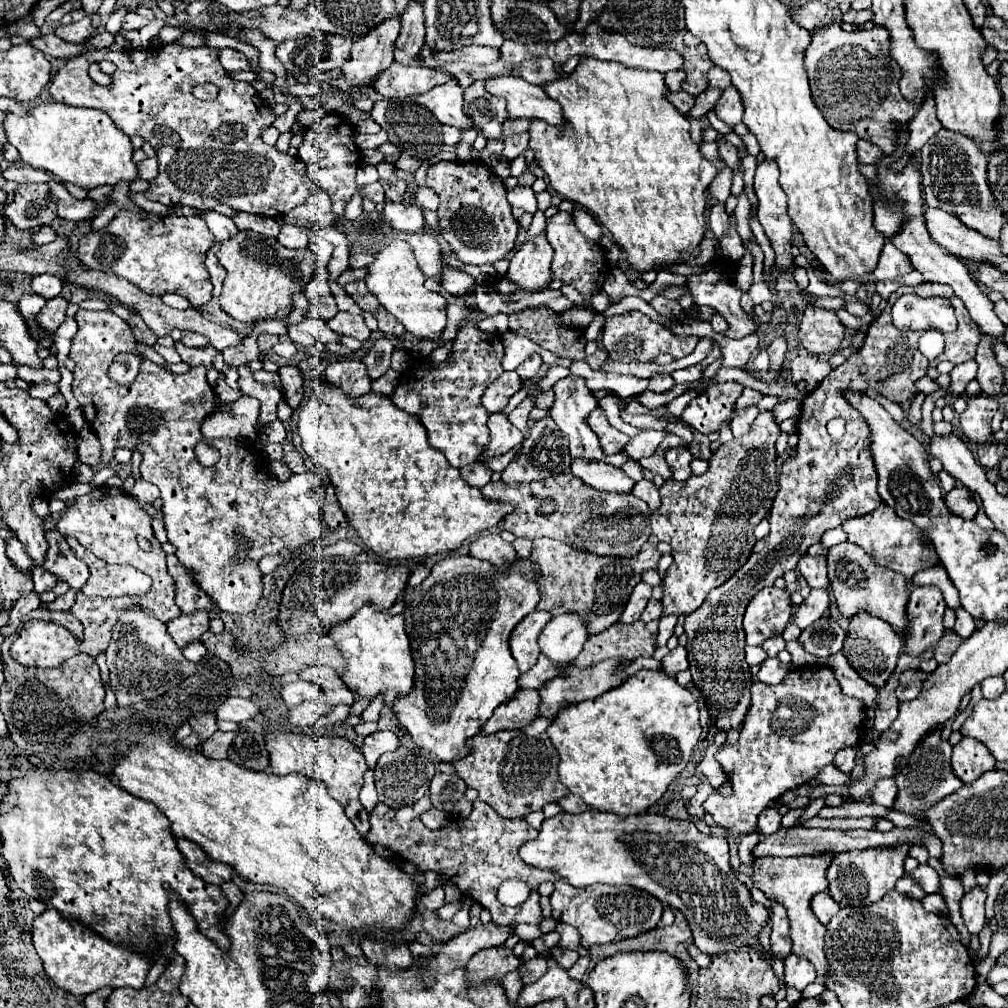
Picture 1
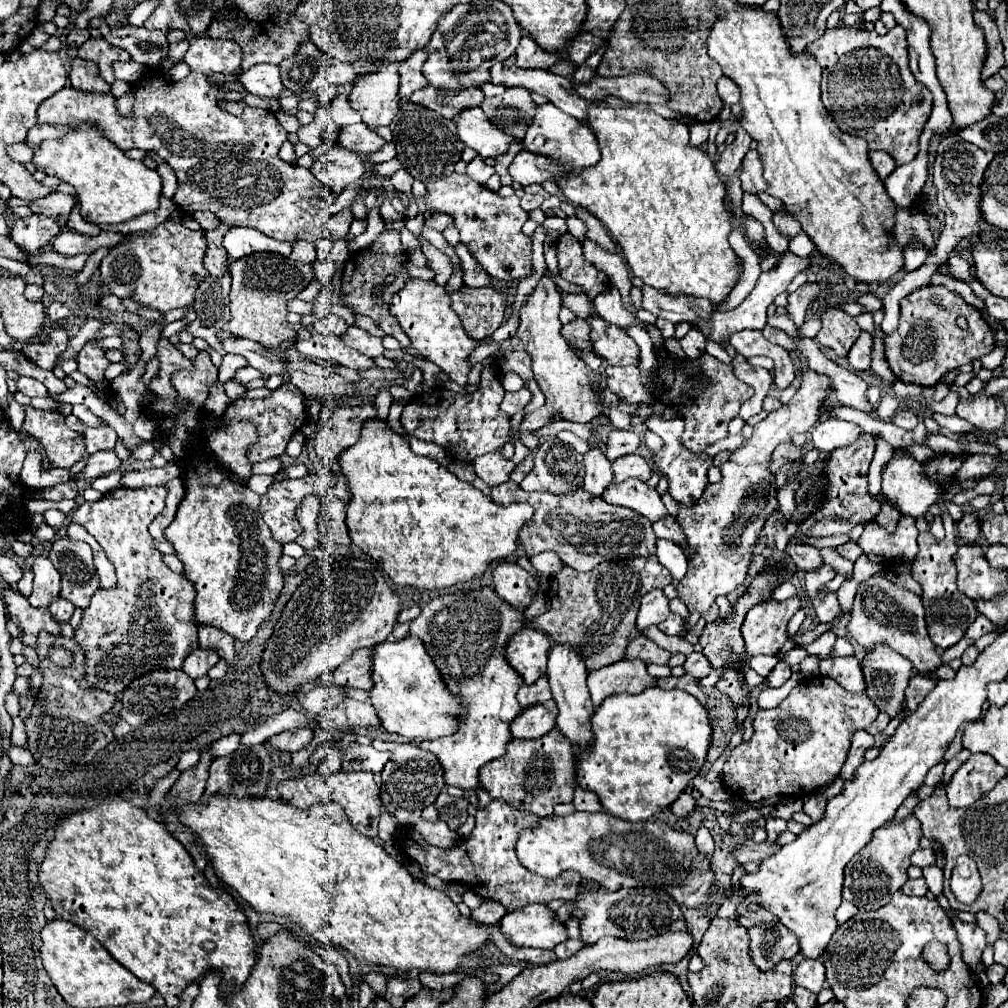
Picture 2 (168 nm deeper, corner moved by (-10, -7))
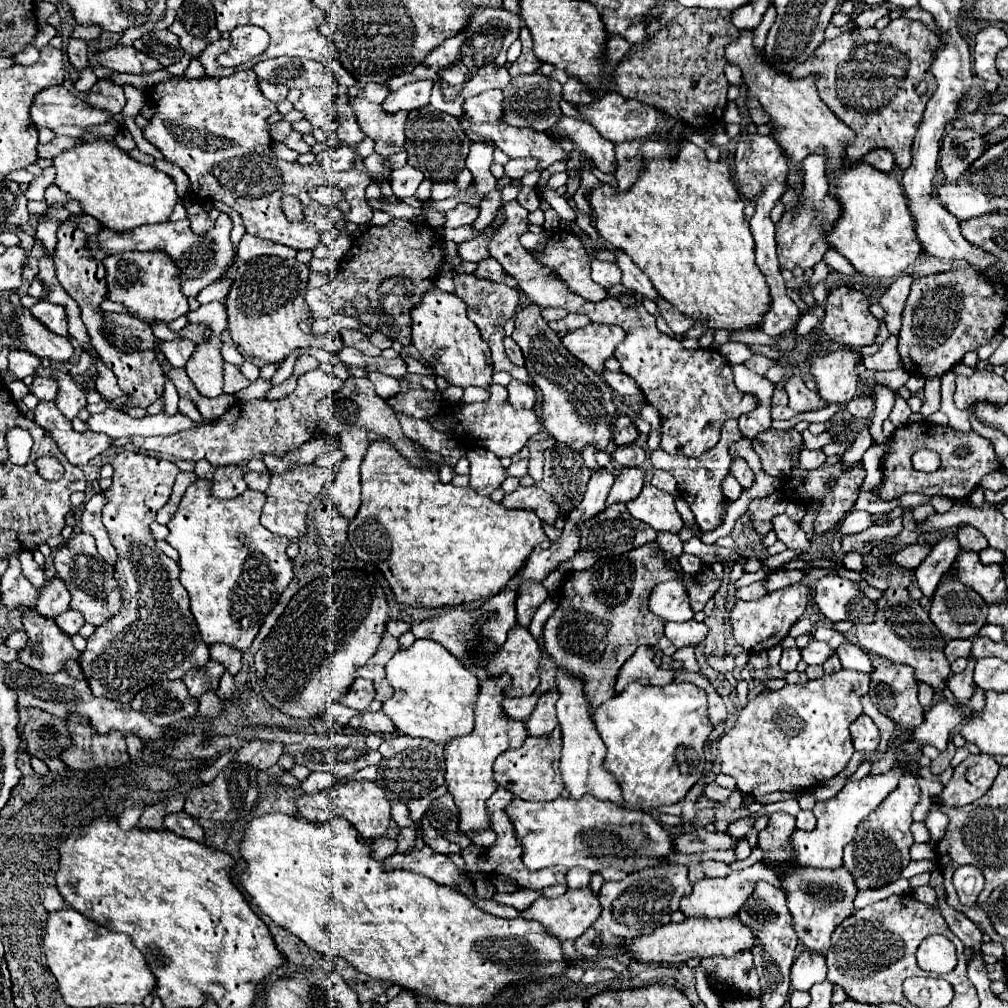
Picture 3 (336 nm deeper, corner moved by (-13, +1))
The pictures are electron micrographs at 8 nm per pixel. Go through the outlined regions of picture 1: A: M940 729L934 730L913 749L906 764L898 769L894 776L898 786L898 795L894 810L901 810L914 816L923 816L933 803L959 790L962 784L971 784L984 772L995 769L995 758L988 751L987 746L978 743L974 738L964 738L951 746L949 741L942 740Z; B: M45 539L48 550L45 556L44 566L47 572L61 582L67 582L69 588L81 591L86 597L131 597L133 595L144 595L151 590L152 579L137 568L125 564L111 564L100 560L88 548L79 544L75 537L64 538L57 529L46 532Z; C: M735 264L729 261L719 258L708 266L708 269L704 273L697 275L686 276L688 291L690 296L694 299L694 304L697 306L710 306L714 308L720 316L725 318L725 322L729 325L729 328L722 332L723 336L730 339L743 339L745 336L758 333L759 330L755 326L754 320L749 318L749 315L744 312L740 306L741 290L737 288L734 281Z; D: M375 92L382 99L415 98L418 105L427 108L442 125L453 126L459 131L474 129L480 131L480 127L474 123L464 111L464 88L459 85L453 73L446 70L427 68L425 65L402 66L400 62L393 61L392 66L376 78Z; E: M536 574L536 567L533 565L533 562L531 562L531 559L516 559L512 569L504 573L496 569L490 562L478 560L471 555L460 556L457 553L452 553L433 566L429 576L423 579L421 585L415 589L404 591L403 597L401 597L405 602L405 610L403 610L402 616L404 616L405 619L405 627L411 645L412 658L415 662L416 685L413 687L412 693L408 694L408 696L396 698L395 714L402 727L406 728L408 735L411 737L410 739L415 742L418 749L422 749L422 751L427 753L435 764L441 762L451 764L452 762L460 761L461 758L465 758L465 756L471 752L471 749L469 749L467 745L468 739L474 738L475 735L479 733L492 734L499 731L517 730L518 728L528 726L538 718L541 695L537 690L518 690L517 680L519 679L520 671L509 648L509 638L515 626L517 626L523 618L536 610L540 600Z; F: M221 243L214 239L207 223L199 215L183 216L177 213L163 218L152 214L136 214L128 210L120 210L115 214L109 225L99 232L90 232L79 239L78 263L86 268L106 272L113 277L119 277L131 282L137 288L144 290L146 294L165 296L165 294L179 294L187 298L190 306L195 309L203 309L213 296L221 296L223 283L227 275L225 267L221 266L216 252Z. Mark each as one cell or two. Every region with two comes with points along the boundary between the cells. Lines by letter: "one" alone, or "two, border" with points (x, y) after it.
A: two, border (952, 747), (950, 753), (951, 772), (962, 783)
B: two, border (65, 538), (70, 549), (88, 569), (88, 578), (80, 588), (81, 590)
C: one
D: two, border (454, 79), (436, 85), (420, 93), (415, 98)
E: two, border (518, 691), (507, 701), (503, 701), (492, 712), (482, 726), (482, 732)
F: two, border (214, 239), (204, 258), (213, 295)

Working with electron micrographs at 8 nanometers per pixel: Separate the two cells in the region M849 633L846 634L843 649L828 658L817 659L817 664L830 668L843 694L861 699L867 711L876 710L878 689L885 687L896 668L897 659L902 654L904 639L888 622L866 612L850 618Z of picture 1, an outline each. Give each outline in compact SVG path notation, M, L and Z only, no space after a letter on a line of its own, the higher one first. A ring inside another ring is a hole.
M866 612L857 613L850 618L848 628L849 633L846 634L842 651L849 665L857 671L857 674L860 674L862 680L866 680L869 685L877 689L882 689L894 672L897 659L903 652L902 635L895 632L888 622L881 621Z
M843 651L830 654L825 659L817 659L817 664L832 670L843 694L861 699L867 711L874 712L876 710L878 689L869 685L869 682L866 680L861 679L860 674L857 674L857 671L849 665Z

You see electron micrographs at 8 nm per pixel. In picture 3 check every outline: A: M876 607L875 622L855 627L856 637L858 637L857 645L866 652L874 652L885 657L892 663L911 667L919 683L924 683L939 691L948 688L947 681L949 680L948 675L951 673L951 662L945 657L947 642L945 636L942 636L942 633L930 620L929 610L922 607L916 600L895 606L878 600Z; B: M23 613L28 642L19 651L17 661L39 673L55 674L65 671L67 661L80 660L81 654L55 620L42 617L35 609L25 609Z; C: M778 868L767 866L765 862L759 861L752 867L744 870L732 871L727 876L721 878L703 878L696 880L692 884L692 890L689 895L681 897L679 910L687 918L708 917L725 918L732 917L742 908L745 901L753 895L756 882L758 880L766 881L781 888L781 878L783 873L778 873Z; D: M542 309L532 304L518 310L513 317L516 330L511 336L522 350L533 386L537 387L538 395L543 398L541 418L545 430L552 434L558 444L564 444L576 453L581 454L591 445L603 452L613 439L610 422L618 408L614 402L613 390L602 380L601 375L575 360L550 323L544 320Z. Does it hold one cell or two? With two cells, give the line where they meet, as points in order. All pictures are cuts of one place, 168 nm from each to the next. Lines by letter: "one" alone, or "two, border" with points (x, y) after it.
A: one
B: one
C: one
D: one

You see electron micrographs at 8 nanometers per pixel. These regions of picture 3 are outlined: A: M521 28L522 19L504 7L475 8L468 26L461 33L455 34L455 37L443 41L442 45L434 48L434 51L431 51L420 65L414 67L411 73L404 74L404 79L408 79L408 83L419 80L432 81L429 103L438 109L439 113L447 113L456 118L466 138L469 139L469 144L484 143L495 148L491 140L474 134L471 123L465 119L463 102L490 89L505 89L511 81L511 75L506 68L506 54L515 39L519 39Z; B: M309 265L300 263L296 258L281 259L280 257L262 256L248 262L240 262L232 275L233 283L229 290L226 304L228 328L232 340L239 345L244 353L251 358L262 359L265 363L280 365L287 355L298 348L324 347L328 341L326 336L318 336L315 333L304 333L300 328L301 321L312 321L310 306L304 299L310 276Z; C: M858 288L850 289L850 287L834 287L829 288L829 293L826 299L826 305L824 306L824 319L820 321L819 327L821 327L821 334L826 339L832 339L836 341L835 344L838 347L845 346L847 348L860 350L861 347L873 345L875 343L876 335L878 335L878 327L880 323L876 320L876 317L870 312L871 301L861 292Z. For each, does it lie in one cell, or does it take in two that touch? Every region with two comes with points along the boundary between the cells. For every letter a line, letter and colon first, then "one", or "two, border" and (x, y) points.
A: one
B: one
C: one

